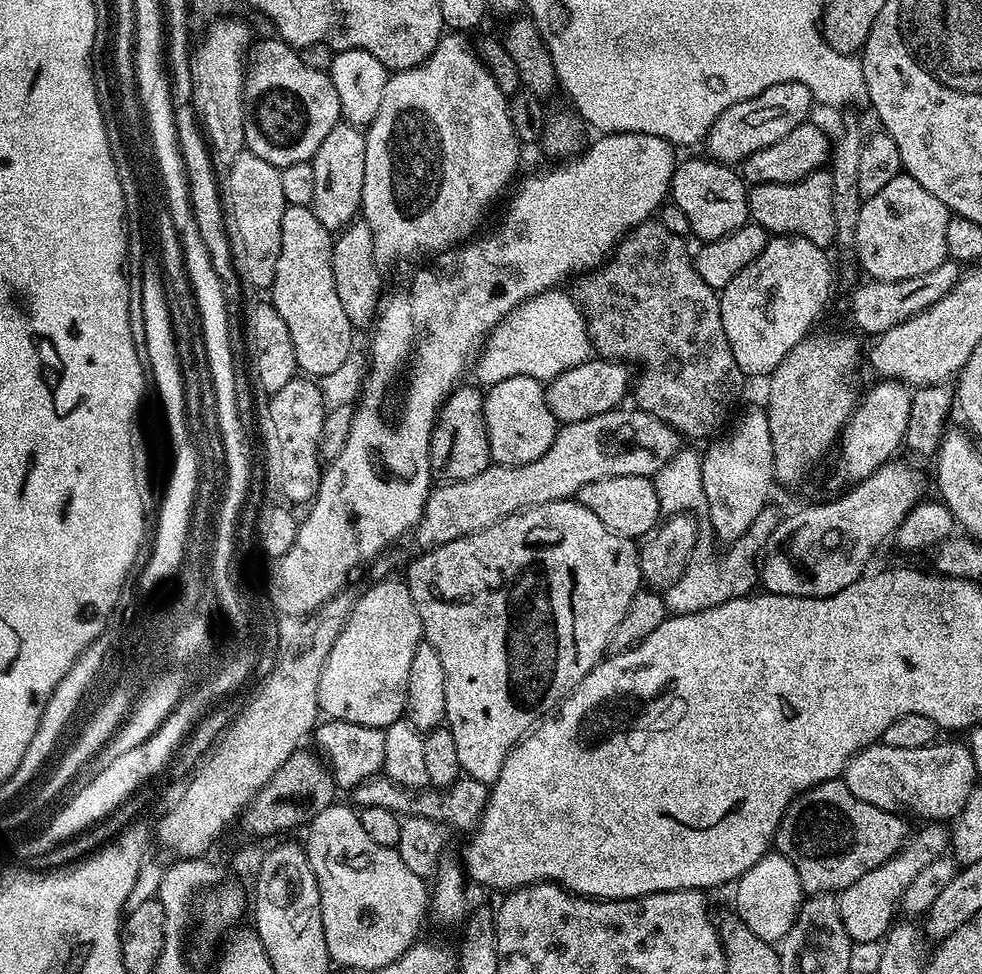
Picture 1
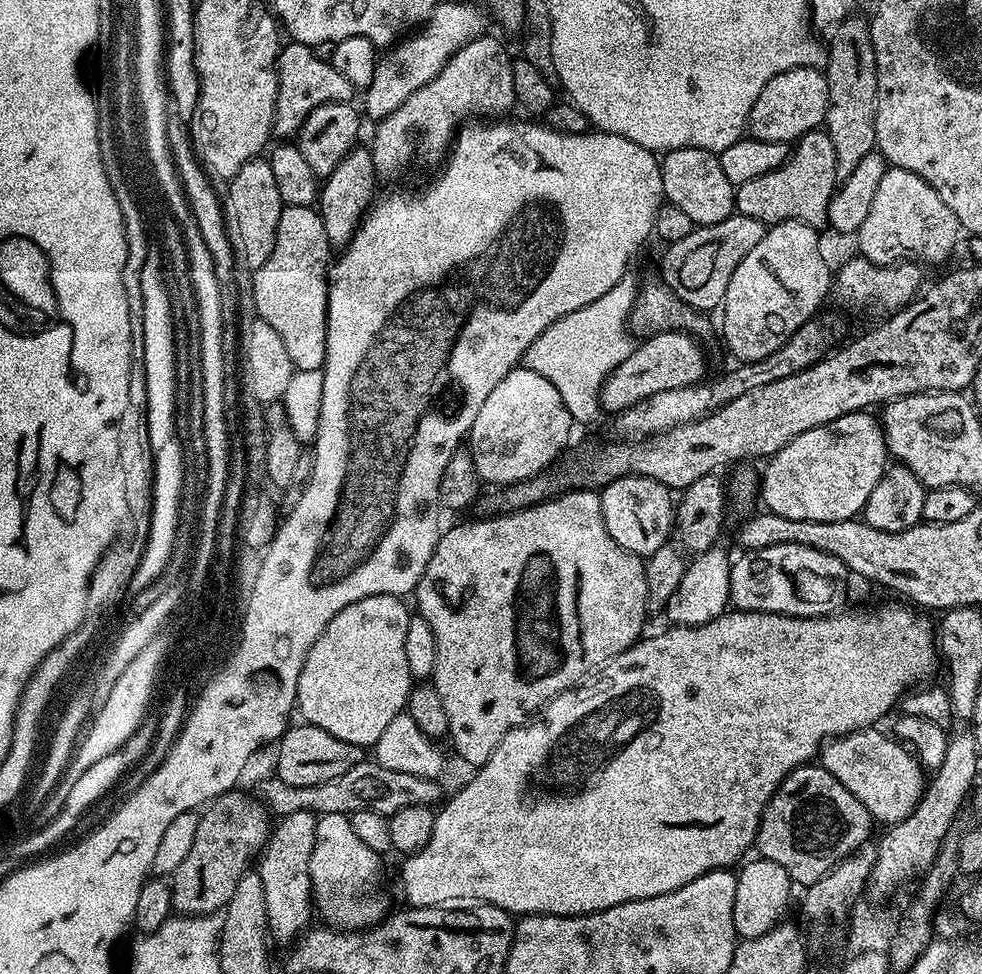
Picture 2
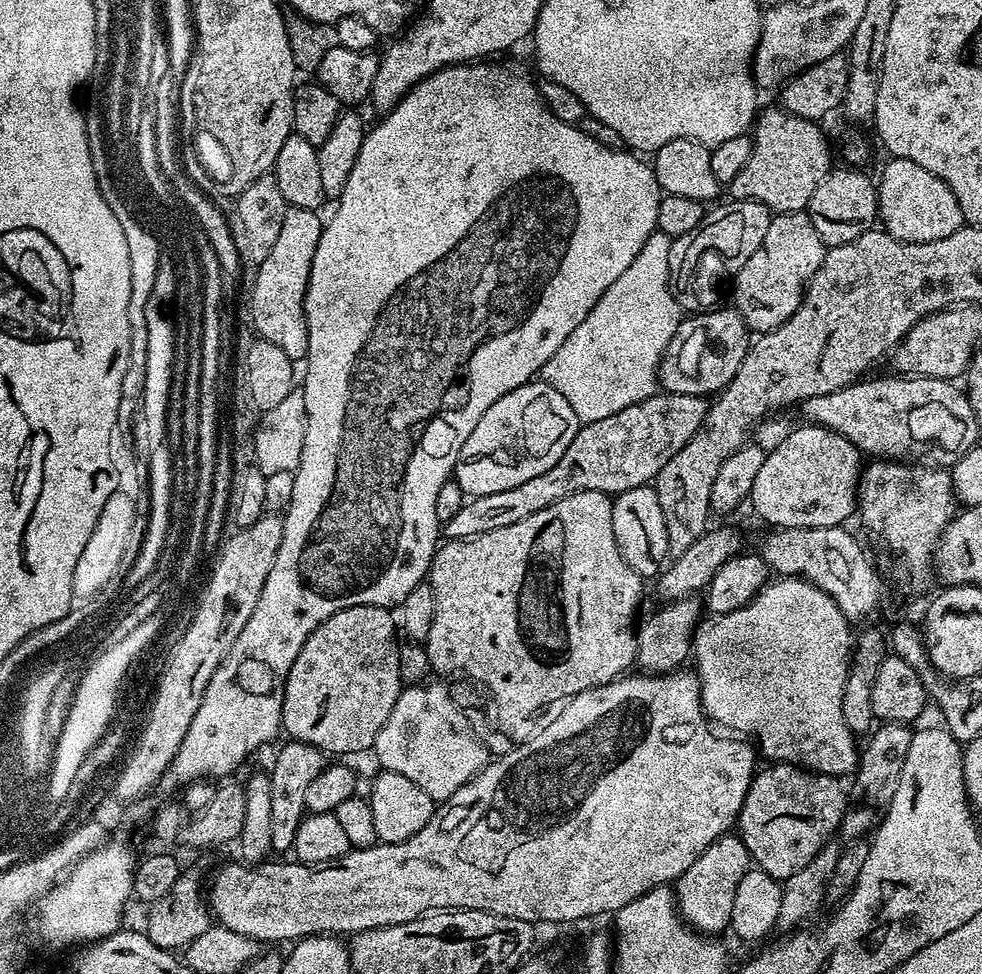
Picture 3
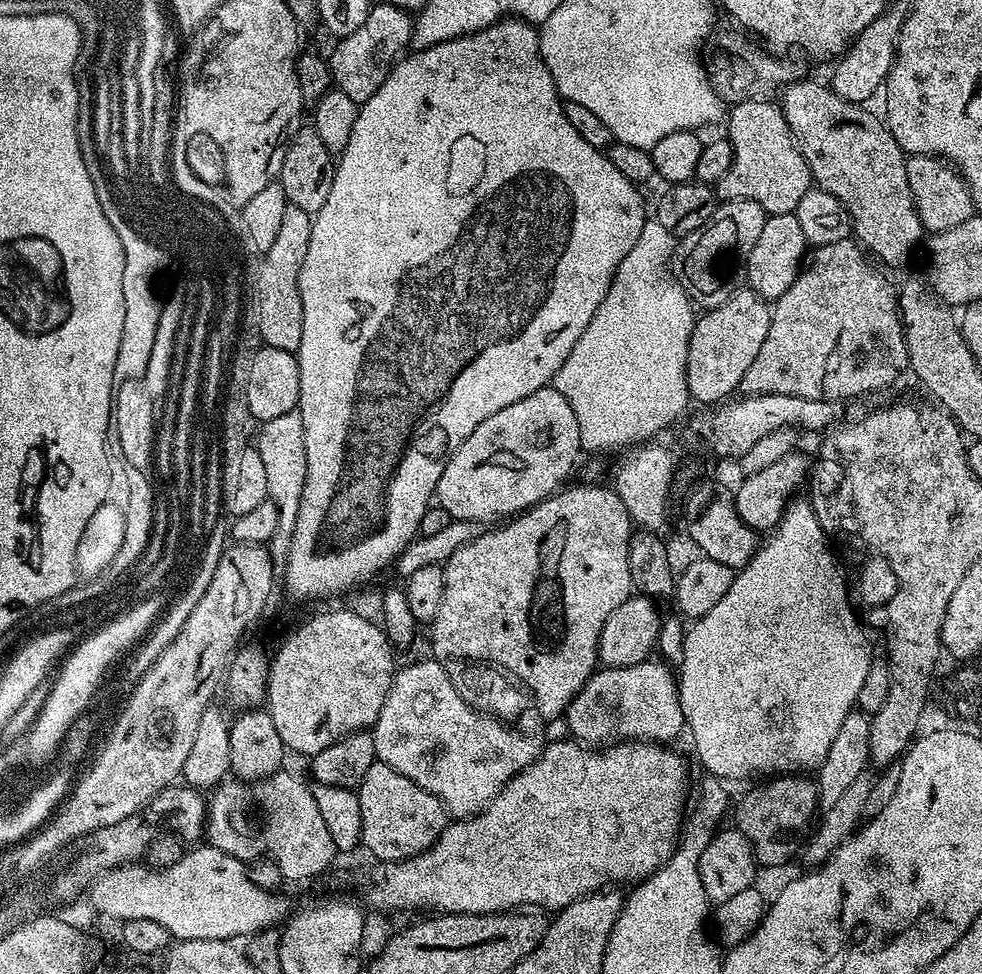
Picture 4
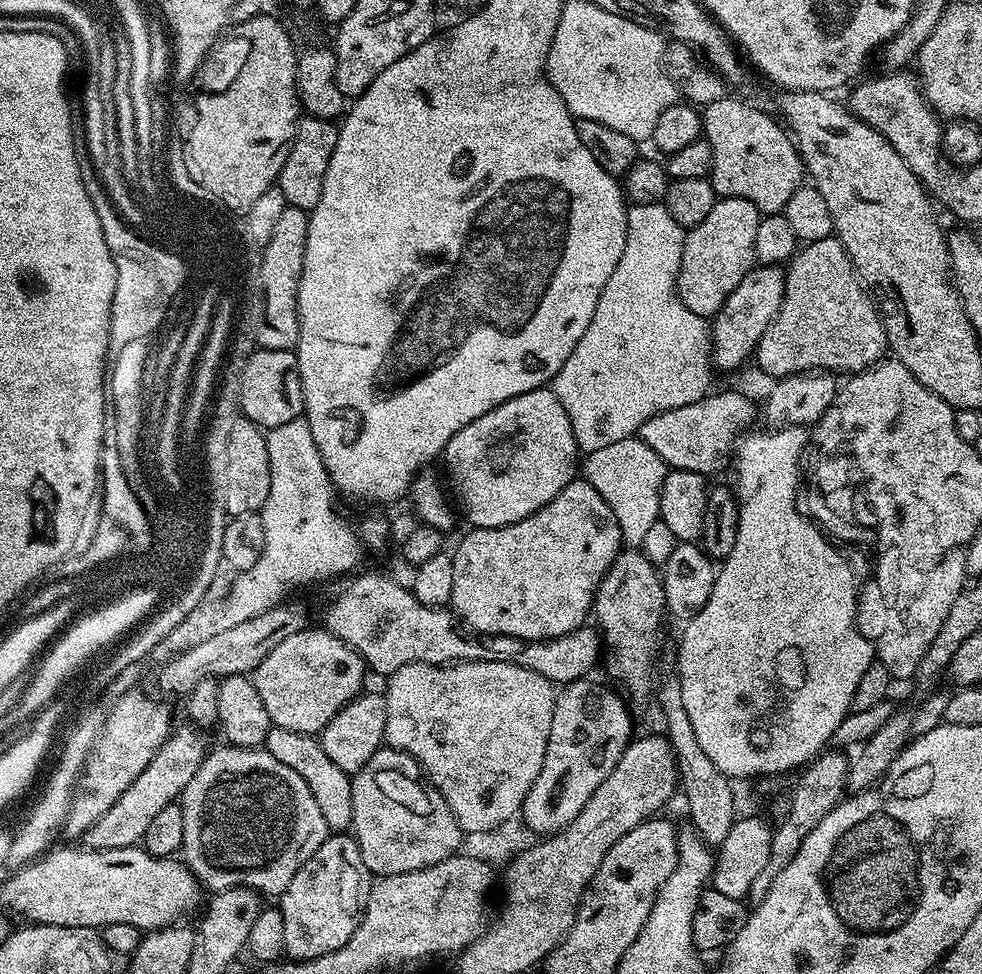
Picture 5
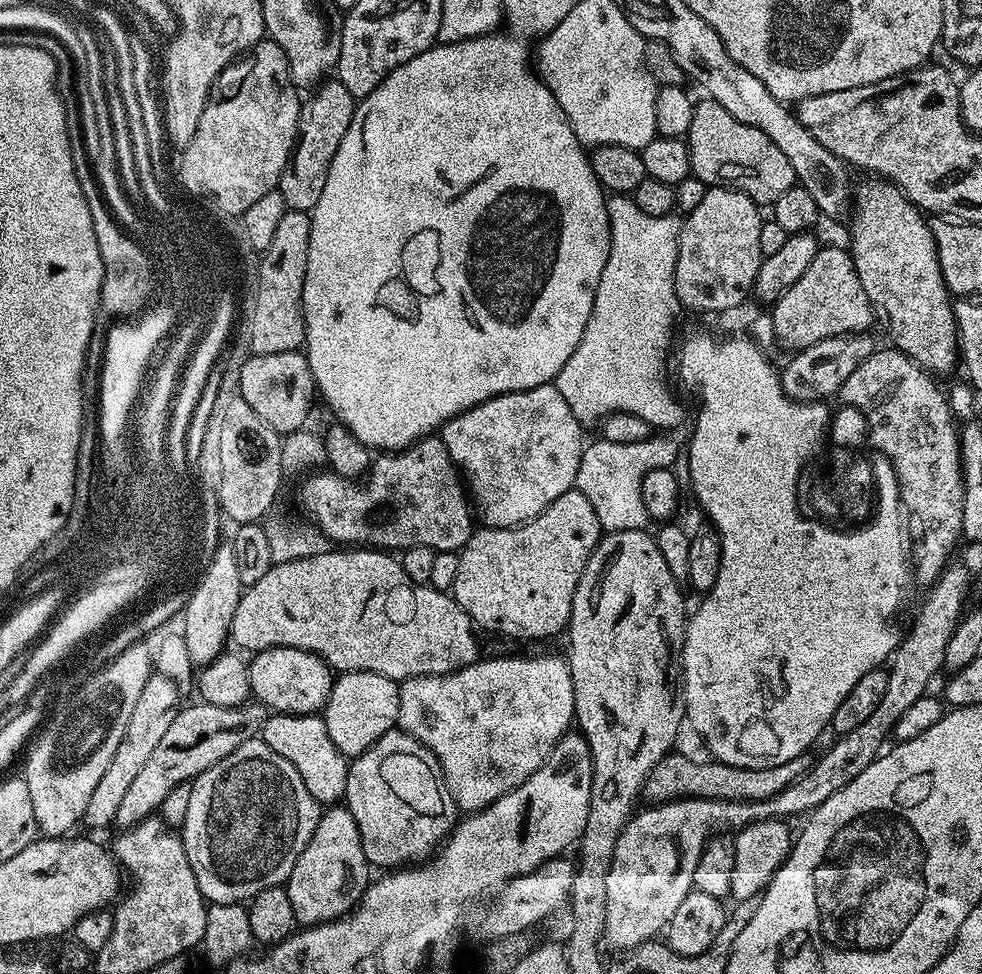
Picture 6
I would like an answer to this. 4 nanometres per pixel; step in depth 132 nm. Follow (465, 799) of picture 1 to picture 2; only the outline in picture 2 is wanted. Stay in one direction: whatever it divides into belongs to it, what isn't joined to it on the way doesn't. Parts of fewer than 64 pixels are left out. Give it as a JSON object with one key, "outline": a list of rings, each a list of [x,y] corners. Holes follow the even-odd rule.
{"outline":[[[361,760],[351,767],[346,774],[330,782],[308,787],[292,787],[275,776],[262,781],[258,793],[262,797],[265,809],[278,818],[289,816],[294,812],[315,812],[321,816],[326,813],[342,813],[351,816],[358,810],[373,812],[390,817],[398,810],[410,805],[431,807],[440,798],[443,799],[441,788],[436,780],[418,778],[417,775],[405,774],[402,771],[388,770],[375,760]]]}

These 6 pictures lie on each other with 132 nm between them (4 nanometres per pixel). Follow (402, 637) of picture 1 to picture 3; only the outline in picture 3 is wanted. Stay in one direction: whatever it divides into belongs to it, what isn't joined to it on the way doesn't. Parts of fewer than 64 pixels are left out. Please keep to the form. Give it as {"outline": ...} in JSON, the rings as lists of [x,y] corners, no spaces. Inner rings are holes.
{"outline":[[[350,606],[322,622],[306,638],[302,650],[298,650],[298,658],[294,658],[294,666],[290,666],[290,674],[286,678],[284,687],[284,701],[282,702],[282,728],[285,733],[293,740],[300,740],[303,744],[309,744],[320,749],[325,754],[331,752],[364,752],[373,747],[376,743],[378,730],[390,718],[390,710],[394,710],[394,702],[398,702],[402,691],[399,678],[399,652],[401,645],[396,642],[398,637],[398,620],[395,615],[387,608],[378,606]]]}

